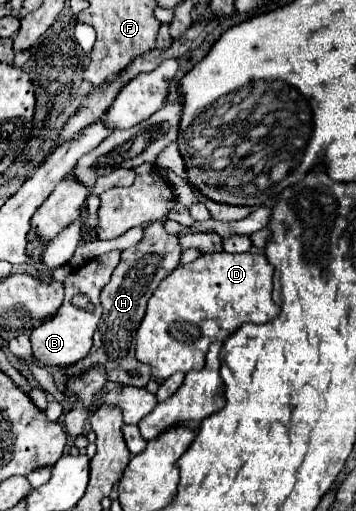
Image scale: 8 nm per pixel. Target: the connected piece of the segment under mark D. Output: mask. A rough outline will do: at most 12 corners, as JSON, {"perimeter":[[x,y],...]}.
{"perimeter":[[204,253],[148,301],[136,359],[200,371],[280,313],[260,253]]}

